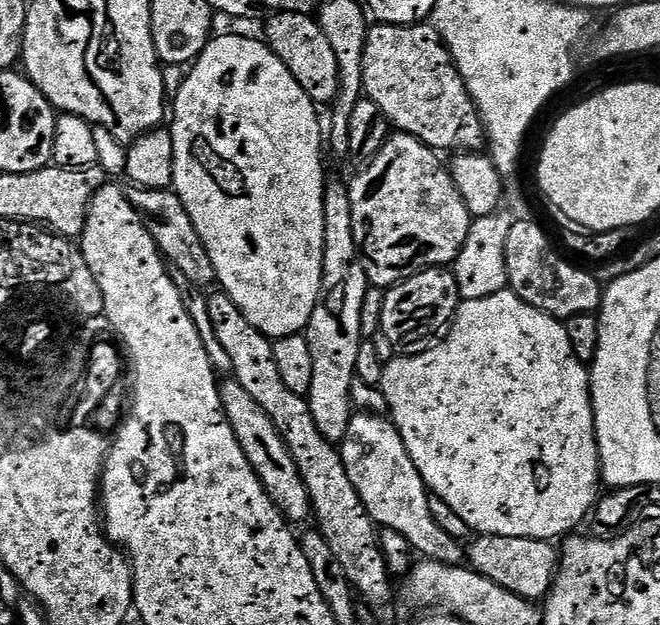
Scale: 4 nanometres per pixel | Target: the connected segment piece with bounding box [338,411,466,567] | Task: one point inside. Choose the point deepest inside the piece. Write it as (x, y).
(377, 463)

